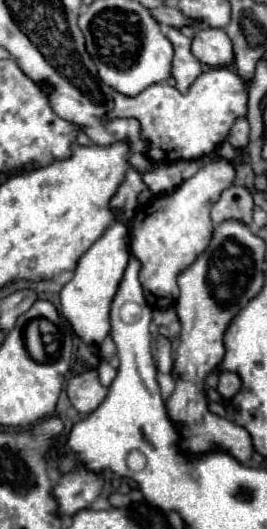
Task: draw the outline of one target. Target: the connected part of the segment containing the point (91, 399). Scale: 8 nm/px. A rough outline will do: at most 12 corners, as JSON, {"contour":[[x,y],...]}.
{"contour":[[97,370],[71,376],[67,394],[73,408],[87,416],[105,400]]}

